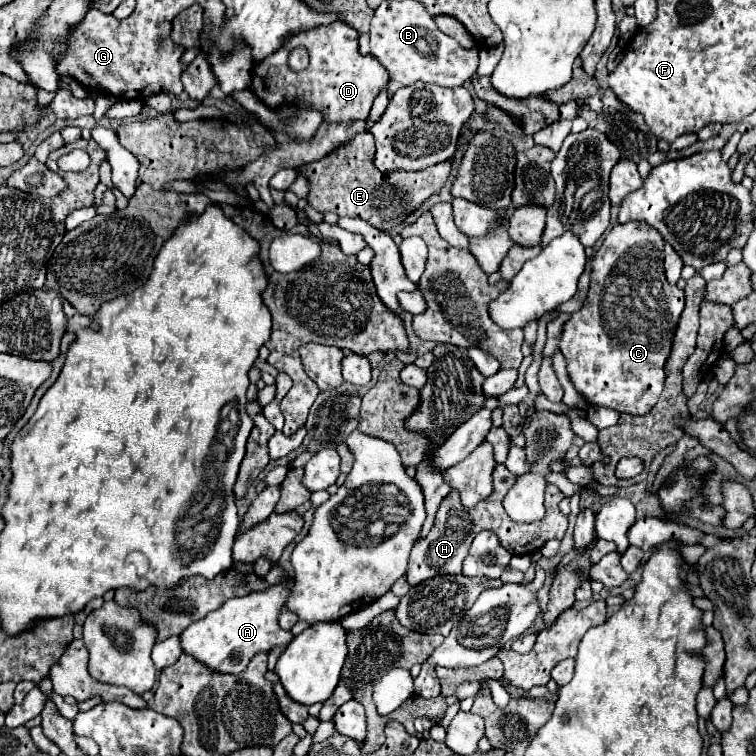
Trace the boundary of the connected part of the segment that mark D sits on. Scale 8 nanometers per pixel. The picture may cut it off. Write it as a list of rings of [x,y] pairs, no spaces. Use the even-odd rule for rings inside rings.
[[[335,21],[329,25],[317,25],[305,33],[289,35],[289,41],[285,41],[277,53],[271,53],[265,61],[257,61],[257,65],[253,65],[249,89],[269,109],[279,109],[301,101],[307,103],[309,109],[323,113],[327,123],[351,123],[369,117],[375,97],[381,89],[387,89],[389,79],[389,71],[371,53],[359,53],[357,31],[345,21]],[[299,45],[307,47],[311,61],[307,69],[295,73],[287,65],[287,55]]]

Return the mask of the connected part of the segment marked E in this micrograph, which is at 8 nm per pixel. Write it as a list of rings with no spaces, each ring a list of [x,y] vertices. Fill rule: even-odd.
[[[361,133],[353,137],[347,145],[333,151],[329,157],[321,161],[313,161],[299,169],[311,183],[309,189],[309,205],[317,211],[333,211],[339,217],[359,217],[379,231],[389,231],[403,223],[413,211],[417,211],[431,195],[439,193],[447,183],[451,173],[451,161],[443,161],[441,165],[431,165],[429,169],[421,169],[421,173],[409,171],[393,171],[381,173],[375,167],[375,145],[371,133]]]

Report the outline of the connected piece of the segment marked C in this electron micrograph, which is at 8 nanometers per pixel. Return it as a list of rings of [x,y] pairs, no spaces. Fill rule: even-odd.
[[[643,221],[615,225],[591,261],[591,287],[585,305],[565,321],[559,351],[567,361],[573,387],[593,407],[609,407],[617,413],[645,415],[659,401],[665,383],[665,361],[673,347],[673,333],[685,307],[685,293],[665,281],[663,237]]]

